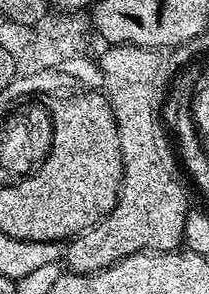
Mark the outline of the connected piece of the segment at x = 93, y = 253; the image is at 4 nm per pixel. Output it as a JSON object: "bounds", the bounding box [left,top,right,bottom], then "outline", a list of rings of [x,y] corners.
{"bounds":[64,44,191,276],"outline":[[[118,44],[104,50],[106,52],[99,56],[101,79],[119,130],[123,178],[115,210],[88,232],[72,237],[64,249],[64,267],[79,276],[110,268],[131,254],[178,251],[191,211],[191,188],[162,120],[161,108],[171,83],[170,77],[165,77],[164,70],[157,65],[162,53],[134,44]]]}

